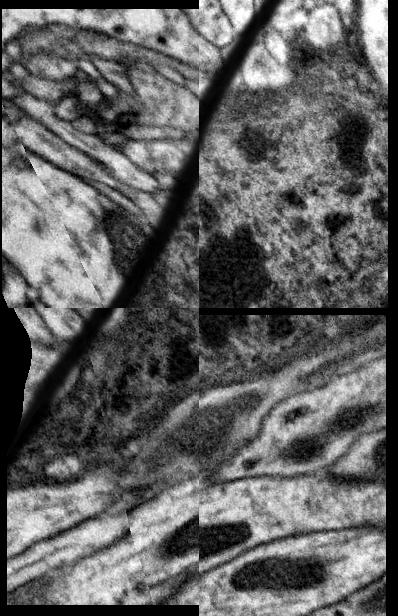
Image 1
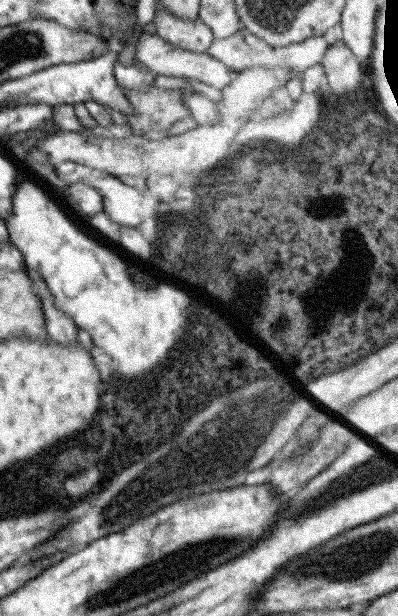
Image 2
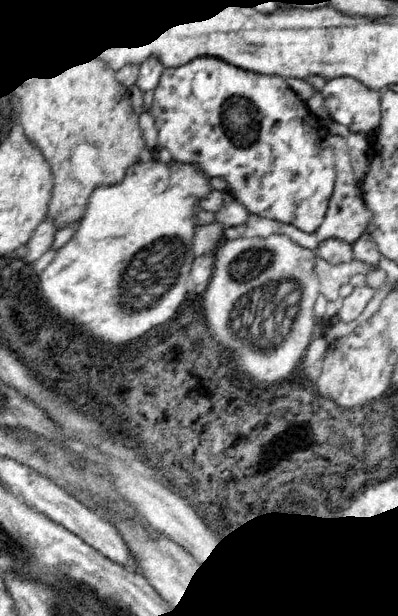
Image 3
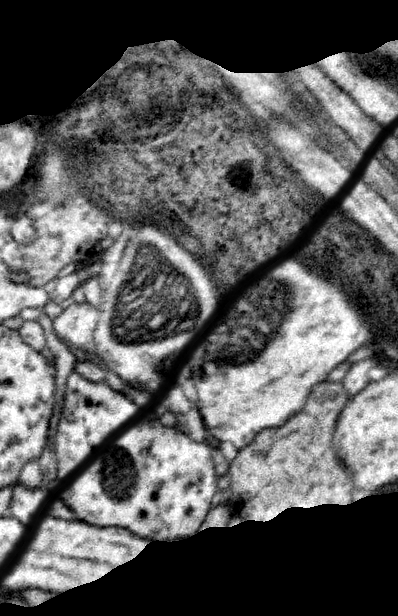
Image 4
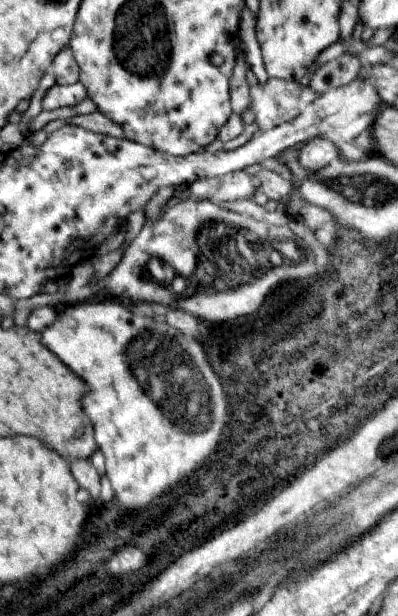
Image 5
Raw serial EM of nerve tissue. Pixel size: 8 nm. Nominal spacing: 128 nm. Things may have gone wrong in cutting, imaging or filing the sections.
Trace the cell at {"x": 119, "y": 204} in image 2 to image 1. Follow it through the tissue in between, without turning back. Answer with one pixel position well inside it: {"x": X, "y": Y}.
{"x": 124, "y": 170}

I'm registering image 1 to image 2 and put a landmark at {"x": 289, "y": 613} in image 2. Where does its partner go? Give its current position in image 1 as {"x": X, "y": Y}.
{"x": 255, "y": 611}

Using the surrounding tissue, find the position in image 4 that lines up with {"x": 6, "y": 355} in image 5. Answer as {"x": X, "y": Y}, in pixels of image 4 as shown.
{"x": 273, "y": 477}

